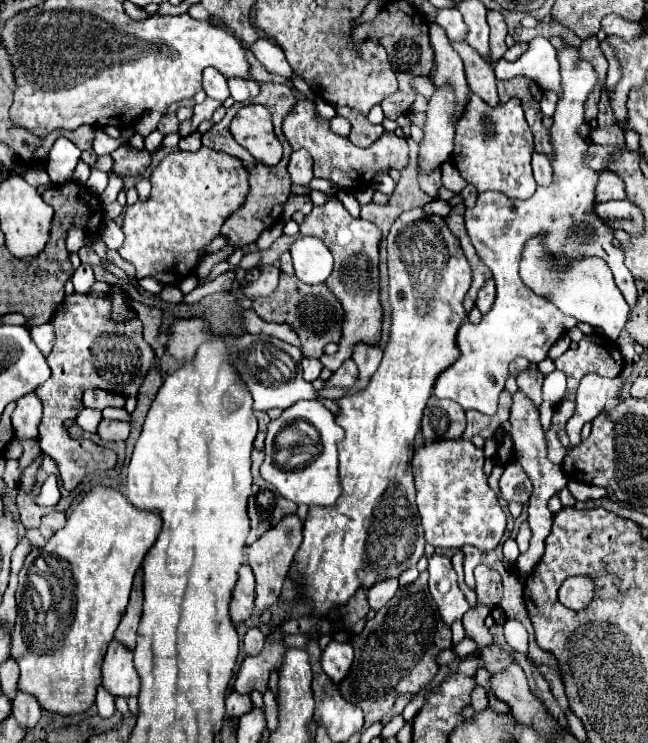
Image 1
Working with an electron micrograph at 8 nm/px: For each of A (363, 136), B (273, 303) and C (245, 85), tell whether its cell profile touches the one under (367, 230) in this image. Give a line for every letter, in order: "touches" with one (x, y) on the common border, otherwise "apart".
A: apart
B: touches (341, 306)
C: apart

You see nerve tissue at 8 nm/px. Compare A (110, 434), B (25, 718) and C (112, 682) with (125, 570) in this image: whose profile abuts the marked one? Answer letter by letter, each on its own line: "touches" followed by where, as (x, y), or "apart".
A: apart
B: touches (33, 696)
C: touches (103, 659)

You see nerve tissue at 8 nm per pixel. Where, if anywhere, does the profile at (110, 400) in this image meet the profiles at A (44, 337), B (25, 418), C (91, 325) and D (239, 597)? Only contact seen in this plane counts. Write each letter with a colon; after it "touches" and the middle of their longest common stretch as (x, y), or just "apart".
A: apart
B: apart
C: touches (107, 390)
D: apart

